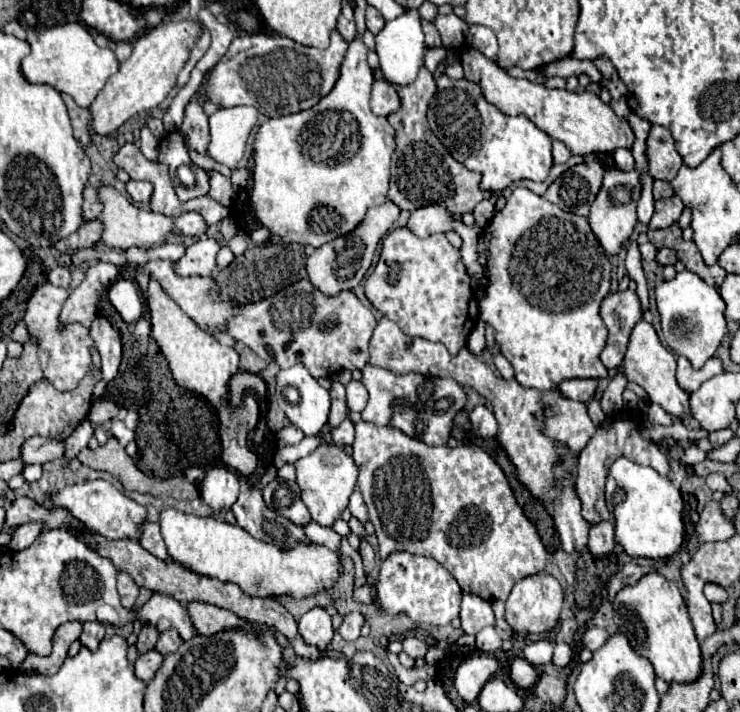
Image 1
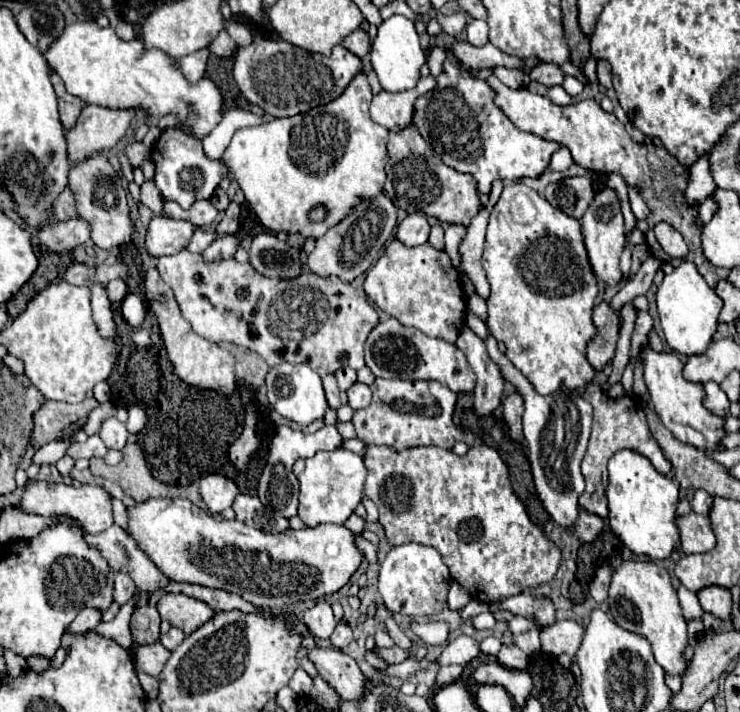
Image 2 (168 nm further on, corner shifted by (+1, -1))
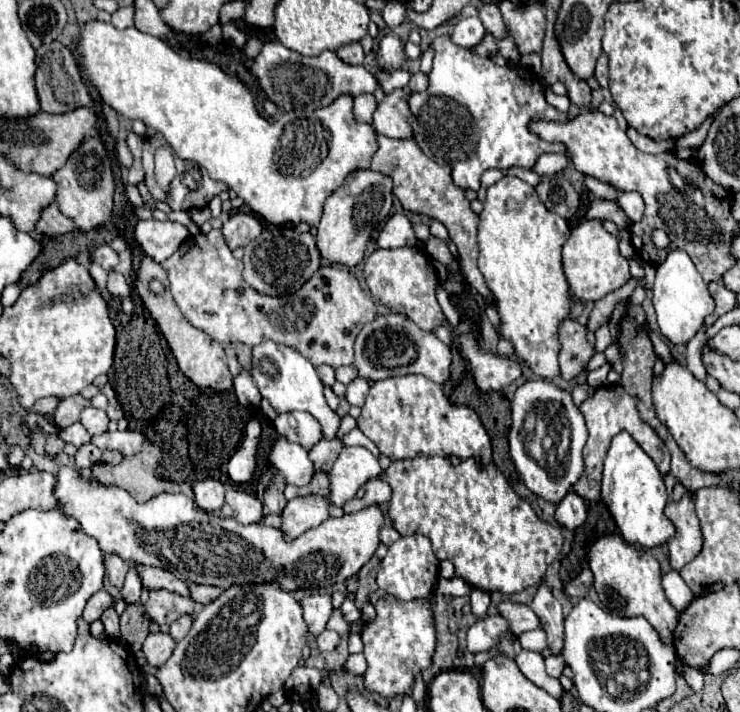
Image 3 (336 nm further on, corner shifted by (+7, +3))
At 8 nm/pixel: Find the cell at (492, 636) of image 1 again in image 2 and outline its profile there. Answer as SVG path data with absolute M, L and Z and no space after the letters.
M489 635L489 637L485 637L485 639L479 643L479 649L481 649L481 653L485 653L485 655L497 655L497 651L501 649L501 643L499 643L497 637Z

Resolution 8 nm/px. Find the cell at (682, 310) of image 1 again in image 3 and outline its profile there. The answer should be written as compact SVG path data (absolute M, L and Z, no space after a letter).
M671 251L663 263L657 265L655 285L653 285L653 307L657 311L657 323L671 343L687 345L689 339L703 327L705 317L715 311L713 297L707 291L707 283L693 265L691 257L685 251Z

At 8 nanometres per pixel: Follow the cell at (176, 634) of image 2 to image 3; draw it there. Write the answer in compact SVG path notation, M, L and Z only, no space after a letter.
M183 615L183 617L179 617L175 623L171 623L171 627L169 627L169 635L171 635L175 641L181 641L181 639L185 637L185 633L189 631L191 621L193 621L191 615Z

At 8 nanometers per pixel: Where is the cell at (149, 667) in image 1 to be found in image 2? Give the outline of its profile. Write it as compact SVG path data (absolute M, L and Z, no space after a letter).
M155 641L151 645L141 645L135 655L137 655L137 667L147 675L157 677L163 671L167 659L171 657L171 651L165 649L159 641Z

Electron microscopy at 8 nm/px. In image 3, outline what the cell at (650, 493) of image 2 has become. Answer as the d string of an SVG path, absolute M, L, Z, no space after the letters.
M619 433L607 453L605 459L605 469L603 469L603 489L601 489L603 503L609 507L609 513L613 515L621 537L631 543L631 545L641 545L641 547L657 547L661 543L667 543L675 535L673 523L663 515L663 509L667 505L667 489L663 483L663 475L657 471L653 459L639 447L639 443L629 435L629 433Z

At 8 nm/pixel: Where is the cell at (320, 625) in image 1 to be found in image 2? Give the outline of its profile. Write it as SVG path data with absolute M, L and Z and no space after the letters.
M319 599L319 601L315 603L315 607L311 607L311 609L305 611L303 623L307 625L307 629L309 629L315 637L329 639L329 635L333 633L335 625L337 625L337 619L333 617L331 605L329 605L325 599Z

